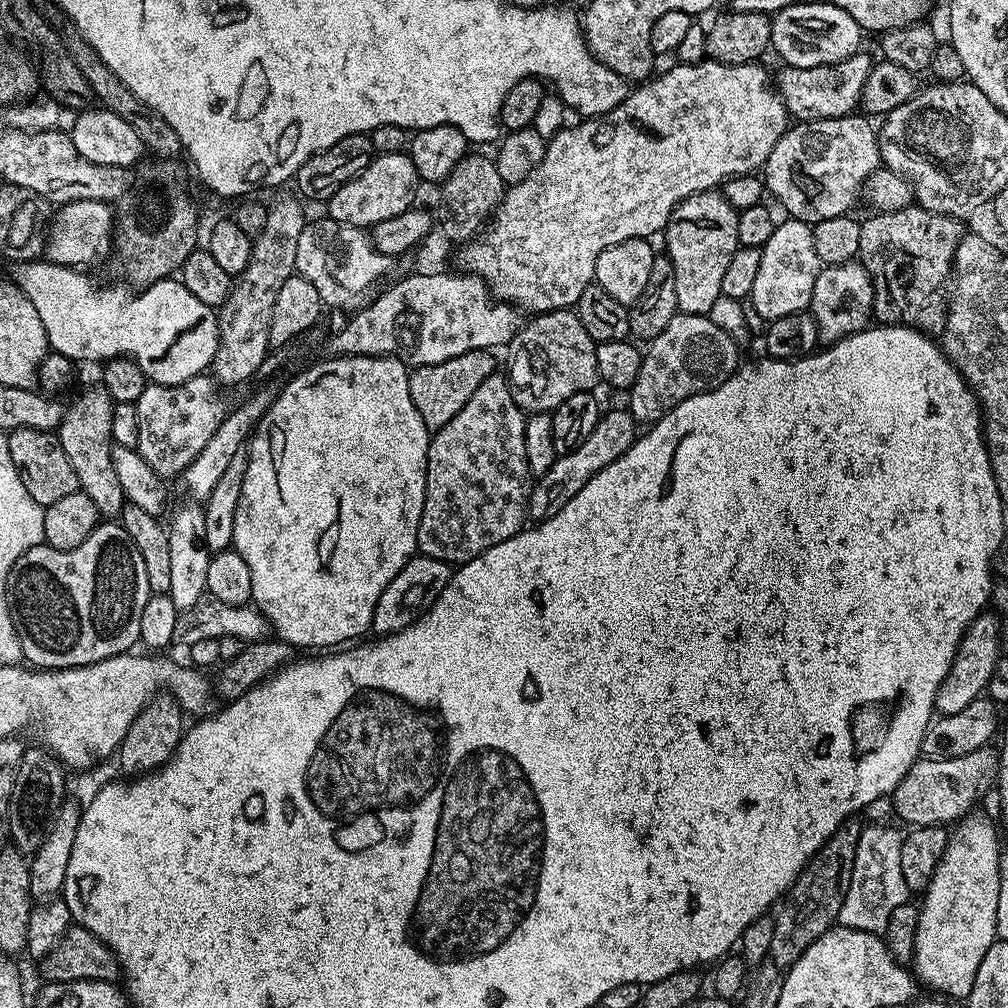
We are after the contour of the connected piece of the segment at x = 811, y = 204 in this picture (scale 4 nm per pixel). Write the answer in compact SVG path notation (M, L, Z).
M860 114L839 116L829 120L805 120L796 122L778 138L778 146L770 150L770 158L762 169L762 179L770 196L773 196L789 217L815 222L851 213L862 189L872 178L872 173L881 167L880 142L873 121Z

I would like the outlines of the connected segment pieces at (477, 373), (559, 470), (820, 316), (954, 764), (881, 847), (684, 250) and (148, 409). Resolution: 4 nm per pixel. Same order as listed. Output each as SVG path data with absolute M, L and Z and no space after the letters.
M487 348L470 350L466 354L458 354L458 358L446 358L446 362L437 364L423 364L421 368L412 368L408 373L410 382L410 398L414 398L414 406L418 406L418 414L422 414L422 422L430 430L446 426L486 378L490 378L497 371L496 360Z
M615 408L608 410L613 410L613 412L605 411L601 415L600 421L594 426L594 430L581 440L578 447L570 452L557 455L556 460L550 466L550 470L546 470L546 474L539 477L531 485L526 497L526 512L533 521L543 520L561 504L574 498L574 494L578 494L578 490L582 490L582 486L594 473L620 457L635 442L638 435L637 421L633 420L631 411L624 409L623 412L622 409Z
M849 258L843 264L829 264L821 267L814 282L814 294L810 311L816 319L816 327L825 341L835 342L851 332L861 332L869 327L876 307L876 295L872 285L872 275L863 263Z
M962 754L962 758L950 758L949 760L917 760L914 766L898 782L898 786L892 791L890 797L891 807L908 823L908 826L925 828L931 824L941 826L951 825L951 820L959 821L967 817L979 792L991 789L996 783L998 772L988 772L982 766L970 764L974 760L968 760L970 754Z
M865 827L861 831L850 865L854 878L847 878L844 901L838 913L839 923L843 927L883 933L890 922L891 911L909 899L910 893L902 878L903 841L902 832L896 828Z
M723 191L696 192L672 212L668 221L666 254L674 266L674 294L678 294L677 309L692 316L703 316L720 296L722 277L730 258L734 258L738 242L739 211L724 197Z
M201 374L177 385L149 383L136 399L138 436L135 449L162 478L179 477L188 469L228 416L228 396L215 380Z

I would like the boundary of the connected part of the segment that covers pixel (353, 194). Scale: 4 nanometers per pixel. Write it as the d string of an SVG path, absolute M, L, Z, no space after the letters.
M404 152L377 155L355 177L345 181L329 197L326 201L327 215L343 224L371 230L377 224L386 222L386 218L394 218L394 214L402 214L406 209L413 207L416 184L418 185L418 177L411 155Z

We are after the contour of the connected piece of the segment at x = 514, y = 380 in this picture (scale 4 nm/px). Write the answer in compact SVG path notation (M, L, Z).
M554 308L550 312L534 315L513 338L510 351L512 361L508 364L507 379L512 397L525 413L551 413L570 394L592 392L601 379L596 360L597 341L586 334L586 326L577 318L575 311Z

